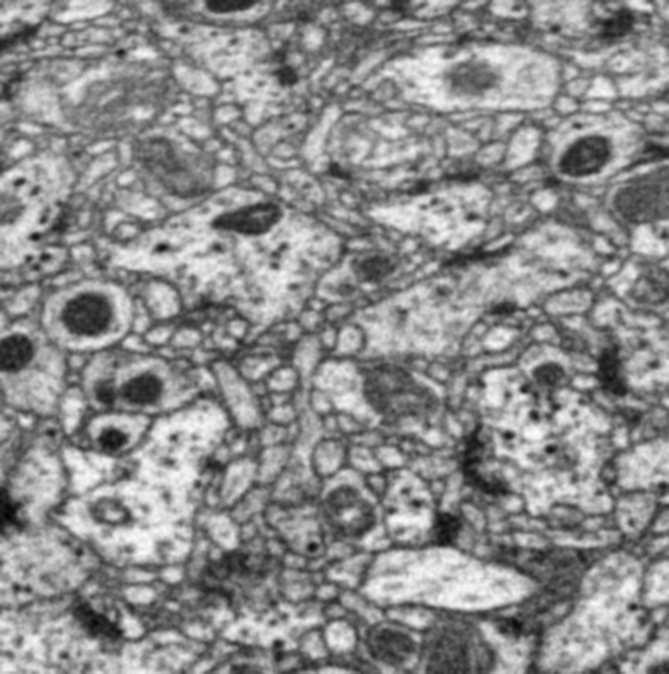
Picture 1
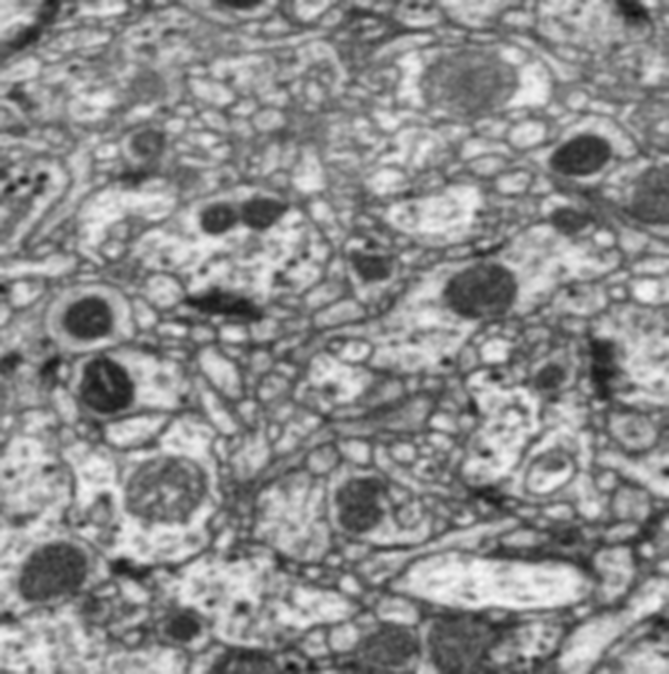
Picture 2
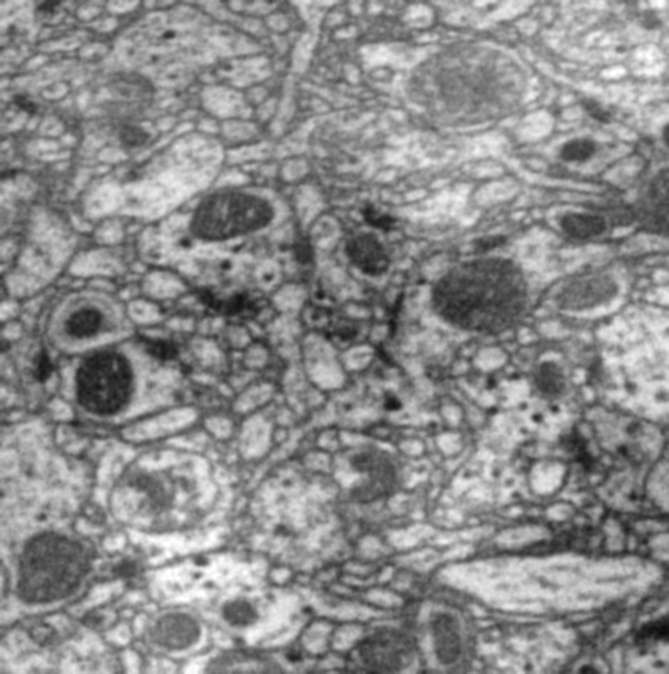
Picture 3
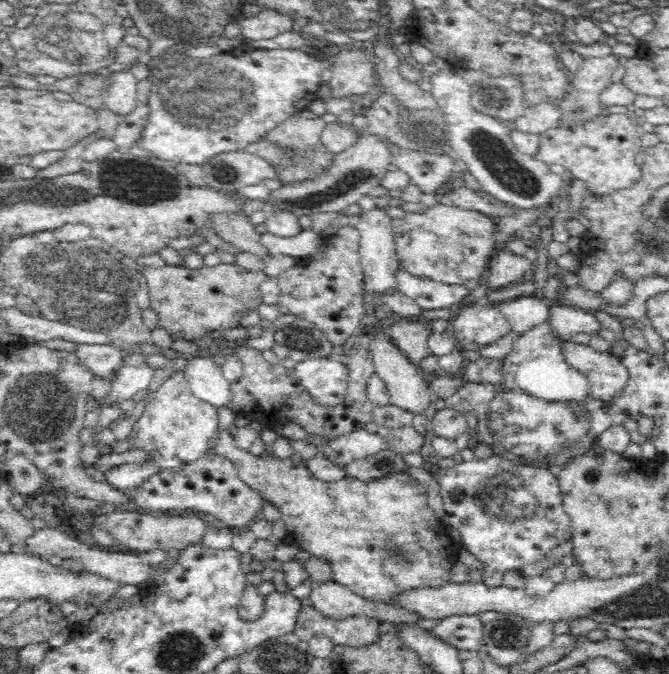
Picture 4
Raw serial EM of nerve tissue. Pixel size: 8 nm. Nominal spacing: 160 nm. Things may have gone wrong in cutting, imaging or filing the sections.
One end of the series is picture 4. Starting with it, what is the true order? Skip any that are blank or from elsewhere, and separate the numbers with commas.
4, 3, 2, 1

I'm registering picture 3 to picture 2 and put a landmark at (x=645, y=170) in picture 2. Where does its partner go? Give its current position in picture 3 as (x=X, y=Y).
(x=645, y=170)

